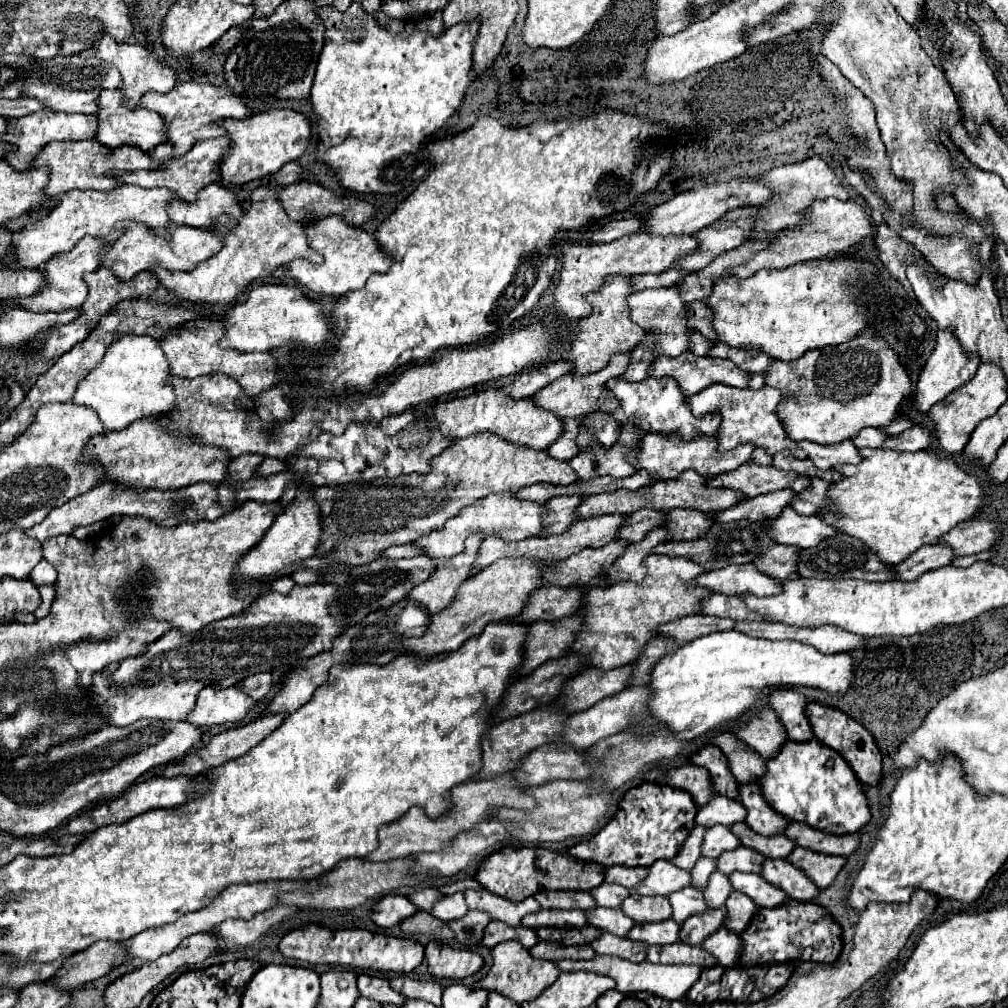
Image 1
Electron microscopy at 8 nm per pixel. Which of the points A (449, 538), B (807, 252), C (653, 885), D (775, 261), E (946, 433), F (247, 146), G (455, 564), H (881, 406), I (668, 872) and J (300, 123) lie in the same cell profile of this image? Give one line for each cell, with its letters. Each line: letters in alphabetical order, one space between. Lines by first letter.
A
B D
C I
E
F J
G
H

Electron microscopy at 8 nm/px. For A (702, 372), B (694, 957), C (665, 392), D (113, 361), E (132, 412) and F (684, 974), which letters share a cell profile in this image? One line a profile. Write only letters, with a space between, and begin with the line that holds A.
A
B
C
D E
F

